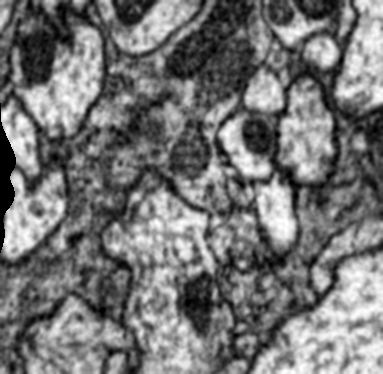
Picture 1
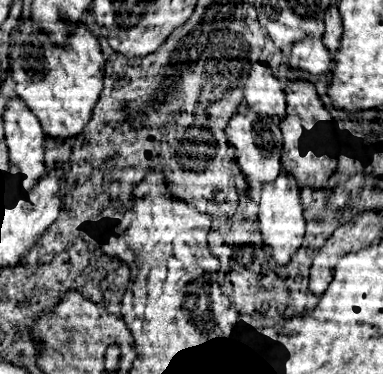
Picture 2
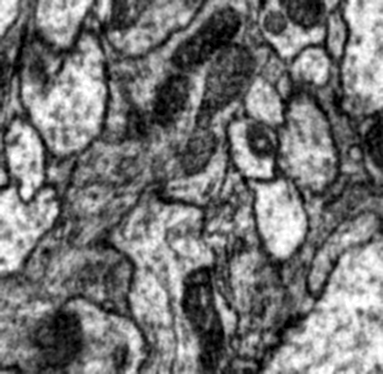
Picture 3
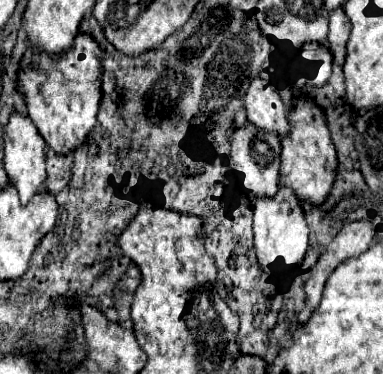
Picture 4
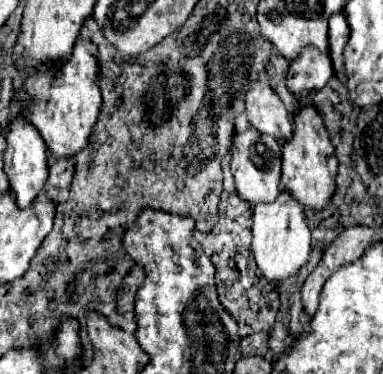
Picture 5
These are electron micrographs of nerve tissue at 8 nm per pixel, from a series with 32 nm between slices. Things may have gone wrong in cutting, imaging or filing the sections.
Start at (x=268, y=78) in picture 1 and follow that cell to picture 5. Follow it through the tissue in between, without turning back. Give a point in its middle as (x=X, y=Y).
(x=265, y=109)

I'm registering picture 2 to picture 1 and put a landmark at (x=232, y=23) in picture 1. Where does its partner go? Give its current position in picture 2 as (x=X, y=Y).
(x=225, y=16)

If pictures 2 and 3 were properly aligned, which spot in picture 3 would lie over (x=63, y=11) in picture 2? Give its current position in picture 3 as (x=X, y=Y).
(x=68, y=11)

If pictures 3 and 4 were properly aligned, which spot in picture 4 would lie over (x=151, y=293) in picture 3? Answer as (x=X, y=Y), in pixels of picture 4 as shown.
(x=152, y=303)

